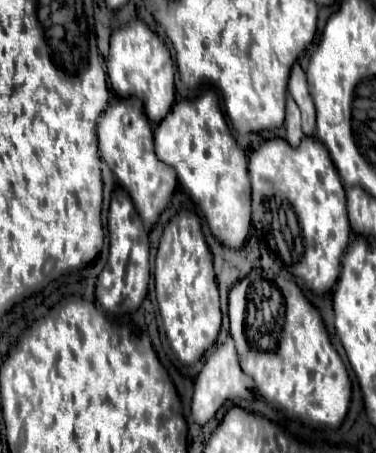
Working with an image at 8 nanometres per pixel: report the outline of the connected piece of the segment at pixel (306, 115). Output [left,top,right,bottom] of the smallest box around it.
[287,63,315,137]

